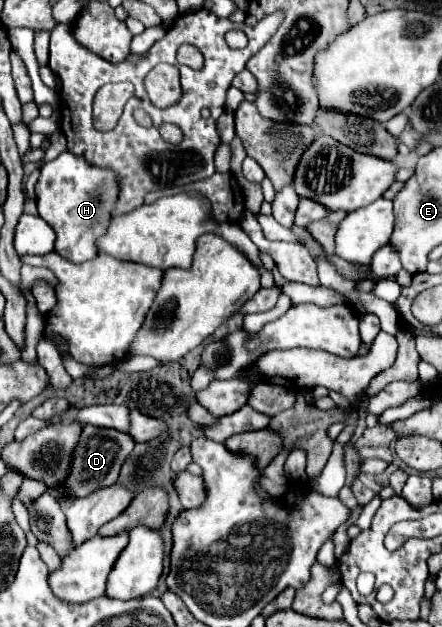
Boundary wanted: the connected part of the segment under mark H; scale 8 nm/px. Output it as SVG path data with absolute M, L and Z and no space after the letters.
M65 151L41 169L37 193L37 209L57 233L55 251L73 263L83 263L97 257L97 239L105 235L111 213L119 197L121 177L105 167L93 167L85 159Z

